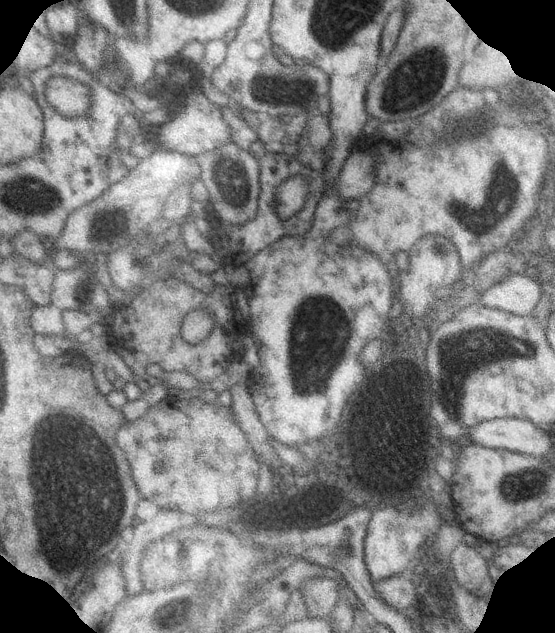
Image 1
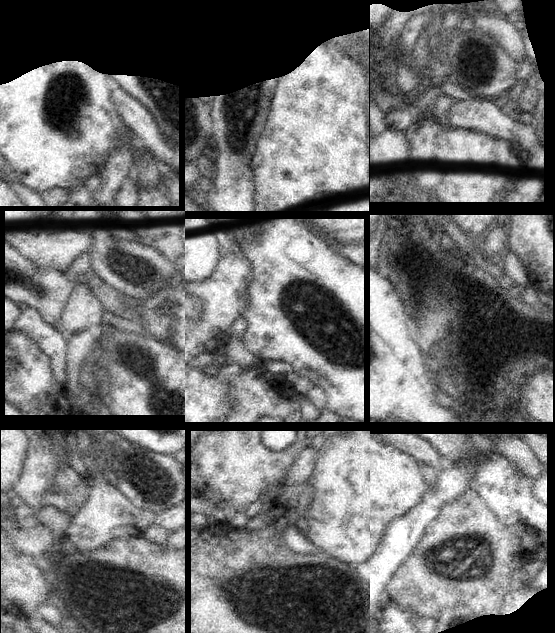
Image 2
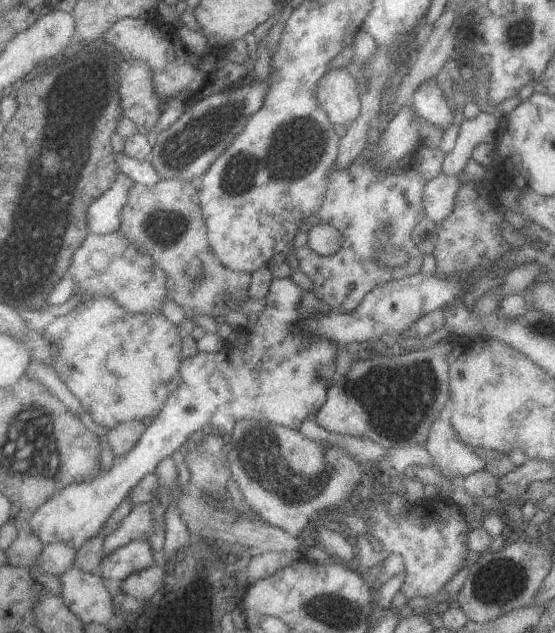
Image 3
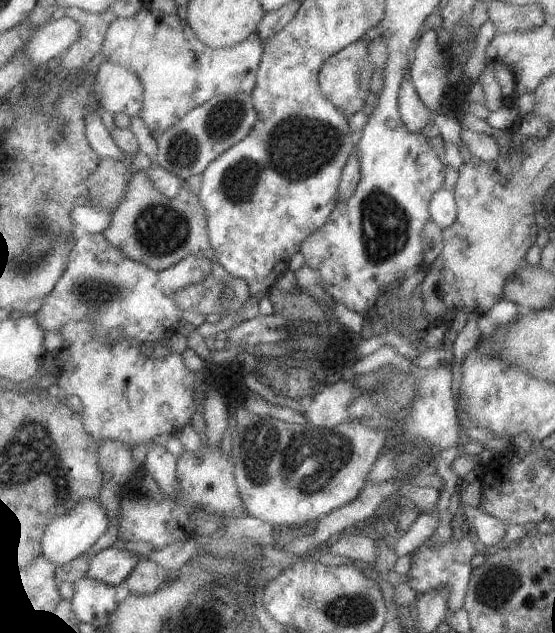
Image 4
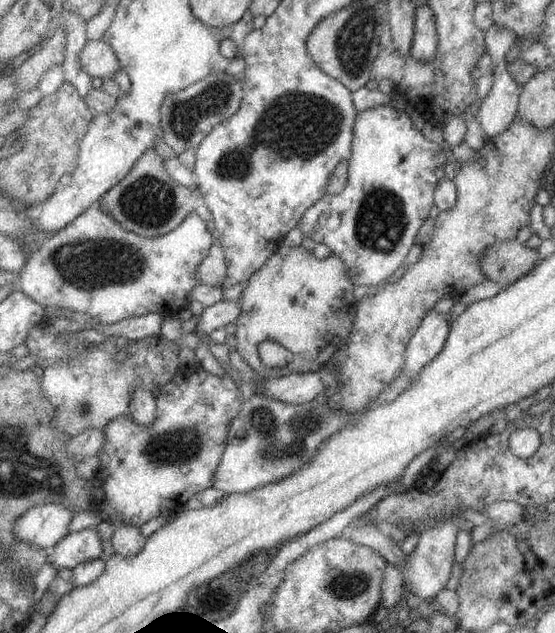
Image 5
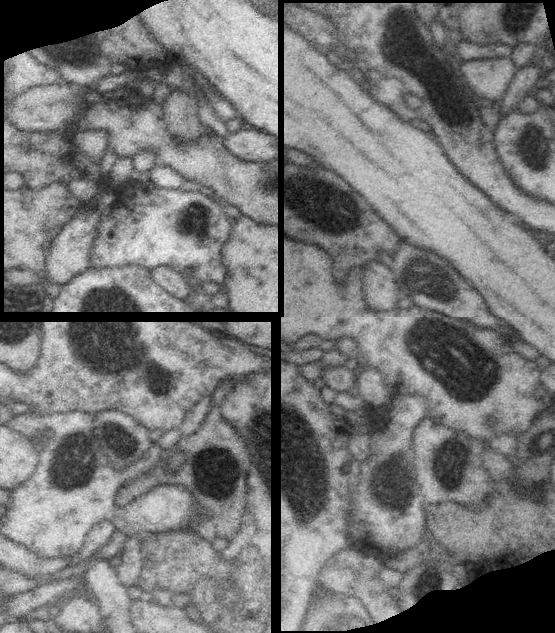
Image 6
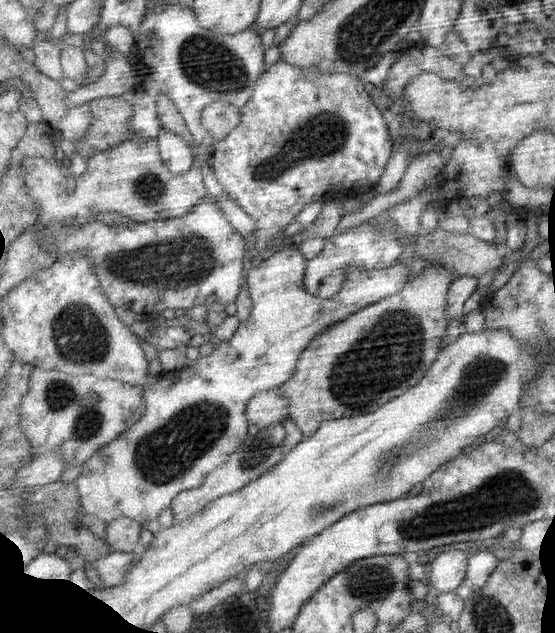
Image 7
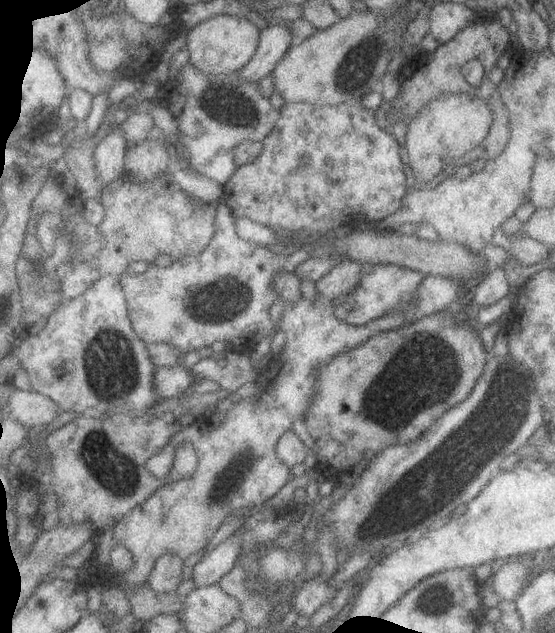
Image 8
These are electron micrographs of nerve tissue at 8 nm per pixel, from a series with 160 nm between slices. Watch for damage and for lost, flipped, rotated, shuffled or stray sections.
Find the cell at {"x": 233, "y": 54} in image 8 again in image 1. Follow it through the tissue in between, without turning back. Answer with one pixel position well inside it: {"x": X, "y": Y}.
{"x": 12, "y": 128}

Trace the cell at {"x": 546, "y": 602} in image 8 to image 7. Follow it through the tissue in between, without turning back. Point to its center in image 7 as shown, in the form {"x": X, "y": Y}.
{"x": 481, "y": 566}

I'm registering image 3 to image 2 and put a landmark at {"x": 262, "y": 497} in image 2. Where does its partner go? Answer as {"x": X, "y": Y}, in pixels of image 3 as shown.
{"x": 138, "y": 244}

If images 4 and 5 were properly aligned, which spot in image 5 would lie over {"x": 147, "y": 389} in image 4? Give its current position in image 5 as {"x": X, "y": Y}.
{"x": 137, "y": 363}

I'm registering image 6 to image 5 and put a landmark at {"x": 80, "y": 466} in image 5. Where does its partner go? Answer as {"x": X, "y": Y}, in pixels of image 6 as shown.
{"x": 502, "y": 444}

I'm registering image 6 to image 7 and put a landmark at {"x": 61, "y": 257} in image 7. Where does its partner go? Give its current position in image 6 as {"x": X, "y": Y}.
{"x": 314, "y": 529}

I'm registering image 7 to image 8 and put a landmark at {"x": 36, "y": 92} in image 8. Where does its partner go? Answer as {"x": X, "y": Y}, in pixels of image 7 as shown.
{"x": 28, "y": 41}

